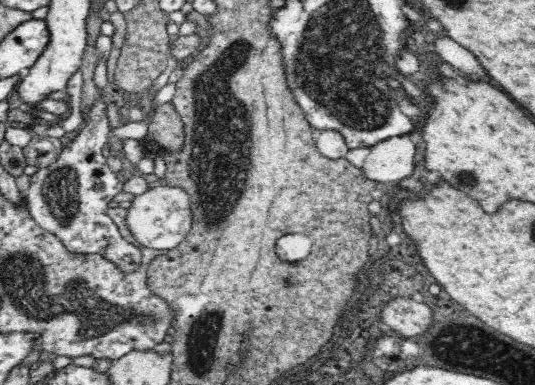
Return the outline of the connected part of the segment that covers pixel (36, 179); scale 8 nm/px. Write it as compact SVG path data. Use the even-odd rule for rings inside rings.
M99 98L90 108L85 126L71 142L64 146L55 162L37 170L29 177L29 188L25 192L26 205L38 226L52 232L71 253L99 254L119 266L126 275L135 272L142 262L140 250L126 242L108 215L109 201L123 190L103 157L103 146L109 138L107 105Z

